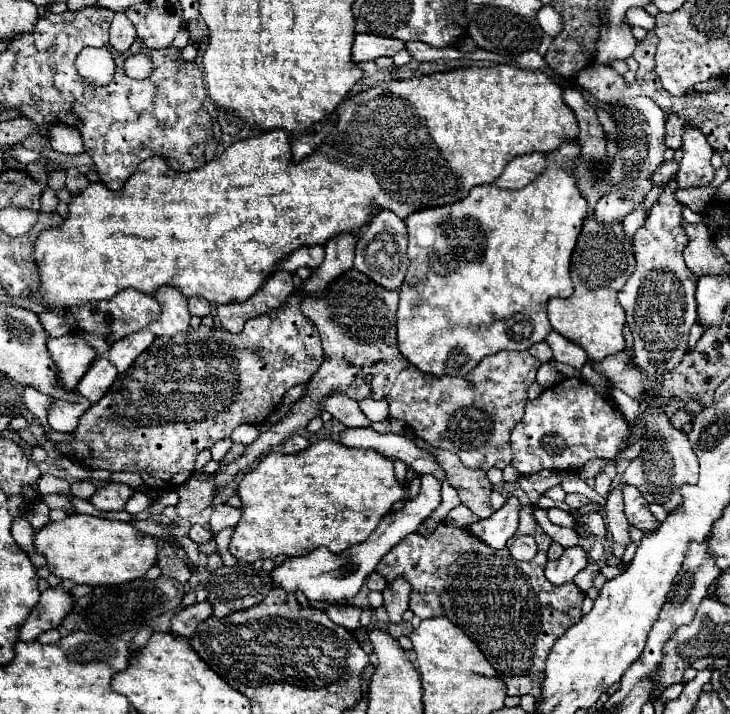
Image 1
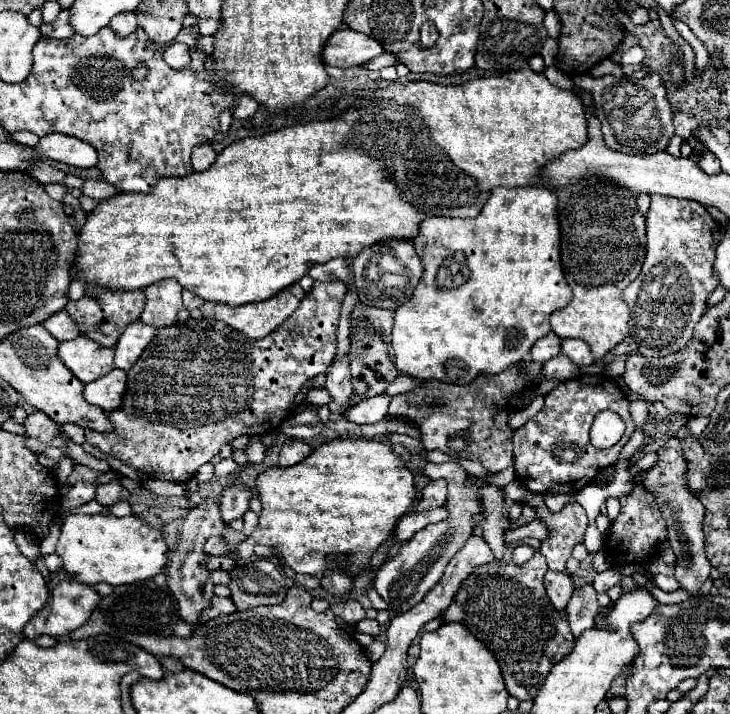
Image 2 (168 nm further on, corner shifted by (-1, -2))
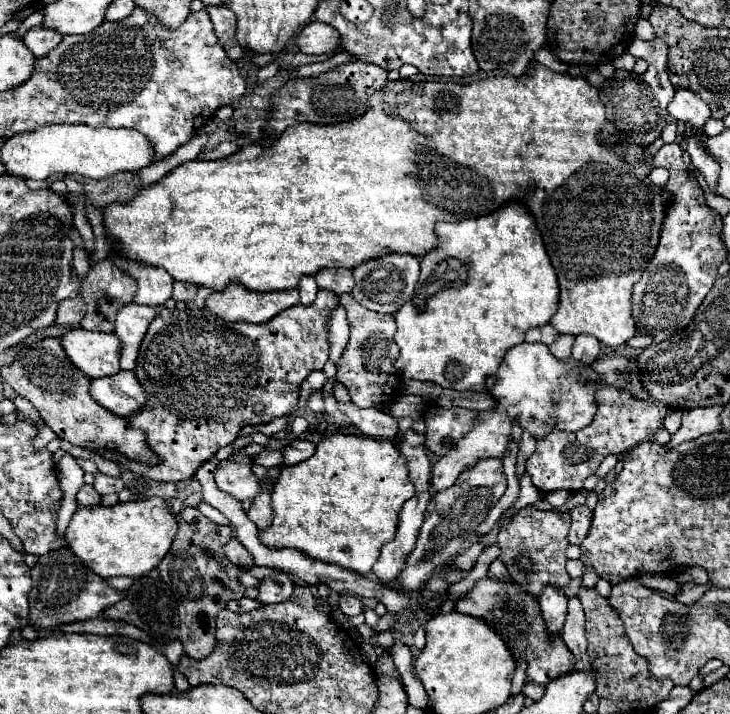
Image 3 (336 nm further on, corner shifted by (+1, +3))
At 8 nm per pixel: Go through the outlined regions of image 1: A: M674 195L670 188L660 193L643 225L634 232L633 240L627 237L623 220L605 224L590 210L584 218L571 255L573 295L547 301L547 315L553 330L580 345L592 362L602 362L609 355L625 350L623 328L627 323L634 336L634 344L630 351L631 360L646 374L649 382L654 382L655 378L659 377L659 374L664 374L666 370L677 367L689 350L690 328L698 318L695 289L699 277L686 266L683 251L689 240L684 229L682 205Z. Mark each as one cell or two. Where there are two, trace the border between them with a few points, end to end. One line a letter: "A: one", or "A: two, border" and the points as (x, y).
A: two, border (633, 240), (635, 264), (629, 277), (616, 294), (617, 301), (625, 313), (627, 322)

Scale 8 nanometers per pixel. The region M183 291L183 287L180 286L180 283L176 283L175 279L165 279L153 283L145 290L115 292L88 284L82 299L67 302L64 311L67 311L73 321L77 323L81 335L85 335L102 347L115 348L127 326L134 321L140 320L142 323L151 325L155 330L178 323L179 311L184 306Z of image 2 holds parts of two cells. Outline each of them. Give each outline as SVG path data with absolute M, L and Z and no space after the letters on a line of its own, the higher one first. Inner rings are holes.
M165 279L145 288L147 302L140 315L140 321L151 325L155 330L178 323L179 311L184 306L183 291L183 287L176 283L175 279Z
M88 284L82 299L67 302L64 311L67 311L73 321L77 323L81 335L85 335L85 337L95 341L102 347L115 348L127 326L134 321L140 320L146 302L144 290L112 292Z

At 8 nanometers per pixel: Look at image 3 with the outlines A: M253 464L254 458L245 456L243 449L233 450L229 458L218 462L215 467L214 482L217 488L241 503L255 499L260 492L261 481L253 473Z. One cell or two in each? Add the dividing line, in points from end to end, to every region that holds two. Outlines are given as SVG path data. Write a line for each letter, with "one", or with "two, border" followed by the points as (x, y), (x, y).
A: one

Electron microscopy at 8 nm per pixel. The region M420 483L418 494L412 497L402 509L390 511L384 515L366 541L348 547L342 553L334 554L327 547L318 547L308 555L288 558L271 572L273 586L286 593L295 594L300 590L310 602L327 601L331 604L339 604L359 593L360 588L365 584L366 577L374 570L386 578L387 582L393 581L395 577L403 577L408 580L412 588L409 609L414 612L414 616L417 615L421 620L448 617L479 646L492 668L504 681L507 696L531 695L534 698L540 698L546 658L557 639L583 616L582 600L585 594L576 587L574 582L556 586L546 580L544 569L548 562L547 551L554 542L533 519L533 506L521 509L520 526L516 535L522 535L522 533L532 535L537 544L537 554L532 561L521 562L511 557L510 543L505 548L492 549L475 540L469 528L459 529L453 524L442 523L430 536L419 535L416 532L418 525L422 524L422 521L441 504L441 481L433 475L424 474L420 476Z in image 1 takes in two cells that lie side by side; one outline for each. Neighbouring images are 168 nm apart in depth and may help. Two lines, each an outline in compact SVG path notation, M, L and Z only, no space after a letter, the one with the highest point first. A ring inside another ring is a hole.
M424 474L420 476L420 483L421 487L418 494L412 497L402 509L390 511L384 515L378 522L376 529L366 538L366 541L348 547L342 553L334 554L327 547L318 547L308 555L288 558L271 572L273 586L286 593L295 594L300 590L308 601L314 603L327 601L331 604L339 604L343 600L350 600L351 597L360 592L366 577L376 570L380 559L399 541L402 541L406 535L416 532L418 525L422 524L422 521L440 506L441 481L433 475Z
M533 506L522 508L519 513L518 533L534 537L537 544L537 554L532 561L521 562L511 557L510 543L505 548L496 550L475 540L467 529L459 529L453 524L442 523L428 537L414 532L406 535L402 541L392 547L380 559L376 570L386 581L395 577L407 579L412 591L409 599L409 609L421 620L436 617L448 617L454 625L462 629L472 641L476 642L484 653L492 668L504 681L507 696L531 695L541 697L542 682L545 676L545 661L550 649L566 630L583 616L582 600L585 597L574 582L565 585L551 585L544 576L548 562L547 551L554 542L542 527L533 519Z

